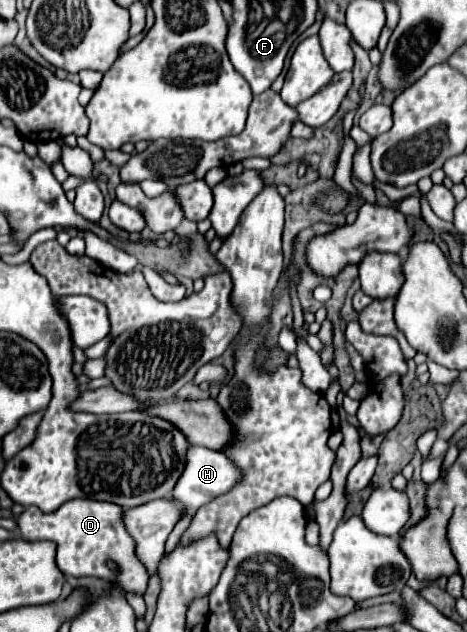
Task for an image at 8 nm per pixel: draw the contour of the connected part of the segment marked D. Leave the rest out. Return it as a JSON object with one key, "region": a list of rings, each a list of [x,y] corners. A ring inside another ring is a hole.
{"region":[[[86,498],[64,502],[58,510],[50,514],[30,506],[20,514],[18,528],[24,540],[50,540],[56,544],[56,566],[62,570],[64,576],[114,578],[112,570],[106,566],[106,560],[114,560],[120,566],[120,574],[116,580],[124,586],[124,590],[138,594],[146,592],[148,574],[134,554],[134,540],[122,524],[120,506]]]}

